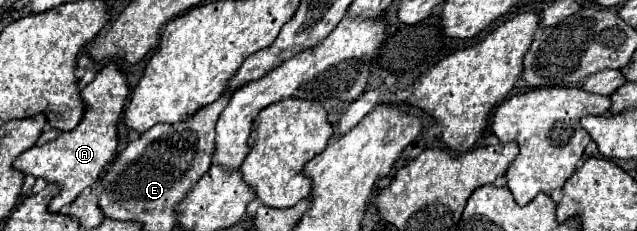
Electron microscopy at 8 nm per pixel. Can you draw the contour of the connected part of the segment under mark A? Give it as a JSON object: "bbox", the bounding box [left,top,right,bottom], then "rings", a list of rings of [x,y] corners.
{"bbox":[16,62,130,212],"rings":[[[116,62],[106,64],[96,74],[96,78],[86,88],[82,88],[86,110],[80,124],[70,132],[62,132],[56,140],[50,140],[42,146],[32,146],[30,150],[22,152],[22,156],[18,156],[16,168],[20,168],[24,174],[34,174],[62,186],[60,194],[48,206],[52,212],[60,212],[64,206],[74,202],[74,198],[84,188],[92,186],[100,178],[100,174],[114,162],[120,144],[118,122],[122,118],[128,94],[130,86],[126,72],[120,70]]]}

